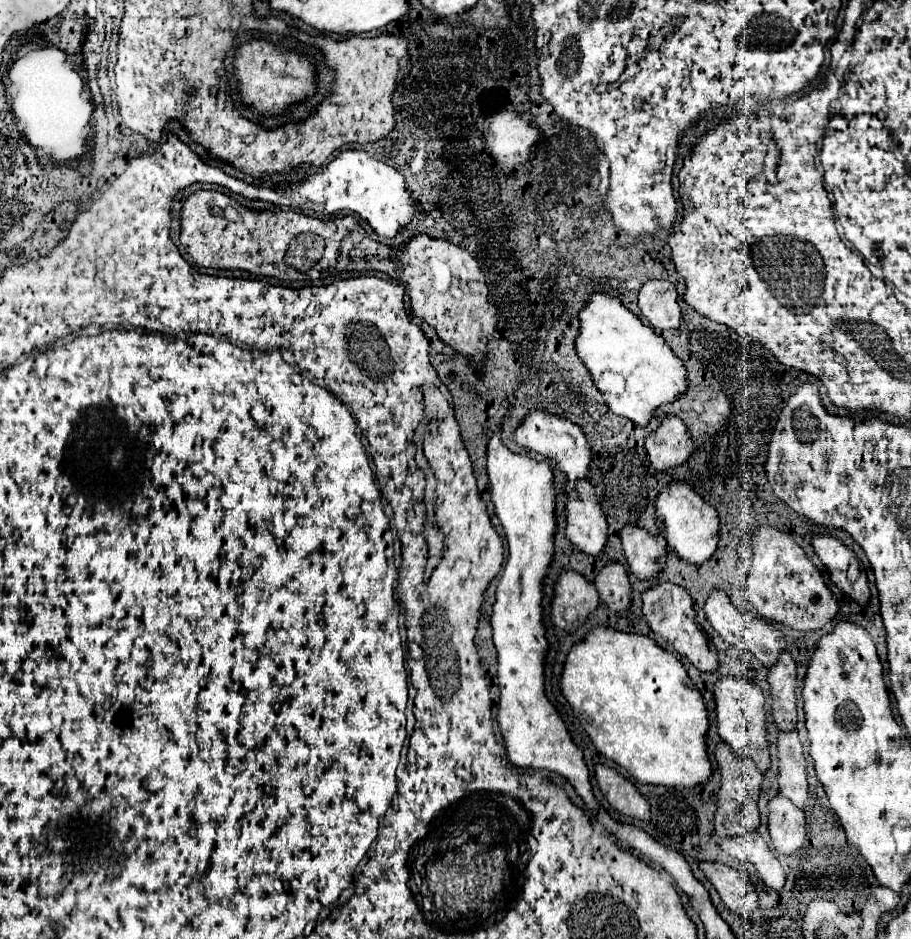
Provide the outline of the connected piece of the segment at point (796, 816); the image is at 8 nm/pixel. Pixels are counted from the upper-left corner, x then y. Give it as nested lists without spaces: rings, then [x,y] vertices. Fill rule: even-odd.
[[[775,795],[769,801],[767,827],[777,853],[791,855],[805,843],[805,815],[785,797]]]

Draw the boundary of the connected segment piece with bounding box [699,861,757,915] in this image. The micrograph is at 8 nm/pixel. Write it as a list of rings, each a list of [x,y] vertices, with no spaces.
[[[701,861],[699,869],[703,875],[711,881],[711,885],[717,889],[719,899],[727,909],[733,913],[753,913],[757,909],[757,893],[751,885],[751,881],[743,879],[735,869],[723,865],[723,863],[709,863]]]

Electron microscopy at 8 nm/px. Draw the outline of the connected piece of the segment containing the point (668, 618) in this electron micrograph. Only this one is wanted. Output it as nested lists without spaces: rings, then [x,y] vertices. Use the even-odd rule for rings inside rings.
[[[659,581],[651,589],[643,591],[641,605],[643,605],[643,615],[645,615],[651,631],[661,635],[663,639],[667,639],[669,645],[679,655],[687,657],[701,671],[715,671],[717,669],[717,651],[711,645],[711,641],[705,637],[705,633],[697,627],[693,615],[689,613],[689,605],[693,605],[693,601],[683,587],[673,585],[669,581]],[[707,643],[709,643],[709,647],[707,647]]]

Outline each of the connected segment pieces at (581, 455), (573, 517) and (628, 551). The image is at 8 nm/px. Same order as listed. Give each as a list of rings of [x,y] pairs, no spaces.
[[[529,409],[529,413],[521,421],[521,425],[515,429],[513,439],[517,445],[521,445],[537,455],[543,455],[549,461],[555,461],[573,483],[577,479],[583,479],[589,471],[589,461],[591,461],[589,443],[587,443],[583,431],[579,429],[579,425],[571,423],[565,417],[559,417],[559,415],[541,411],[541,409]]]
[[[577,481],[577,497],[565,501],[565,537],[583,553],[597,555],[607,541],[607,521],[591,483]]]
[[[625,525],[621,529],[621,547],[629,571],[639,579],[651,579],[665,567],[667,541],[661,535],[655,537],[647,529],[639,529],[639,525]]]

